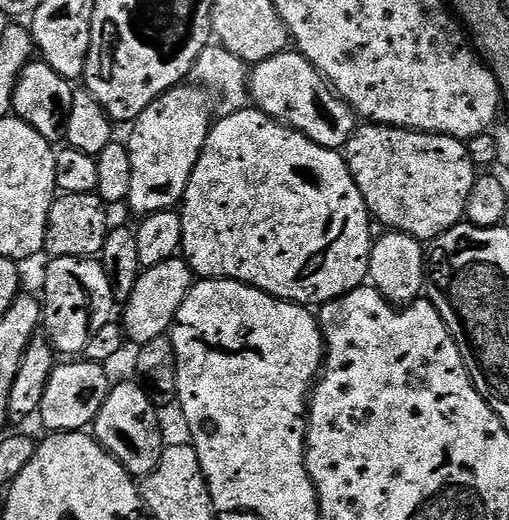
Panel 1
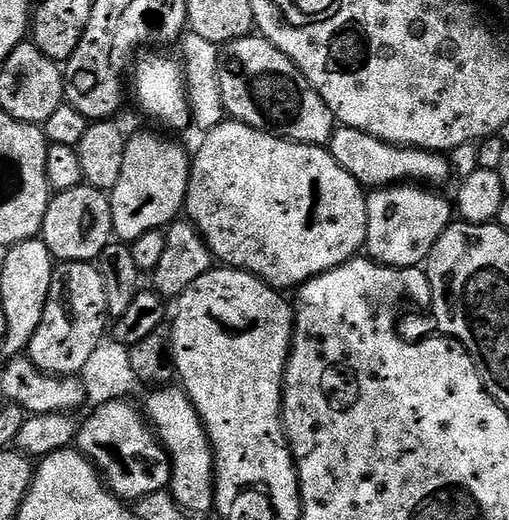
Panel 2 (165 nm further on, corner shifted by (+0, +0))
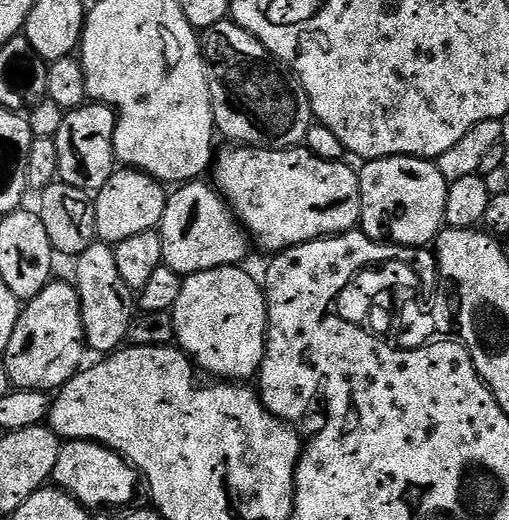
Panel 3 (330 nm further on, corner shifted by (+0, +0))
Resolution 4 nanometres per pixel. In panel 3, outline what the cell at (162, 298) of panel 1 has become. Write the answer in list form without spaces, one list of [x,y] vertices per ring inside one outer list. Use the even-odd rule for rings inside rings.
[[[203,179],[181,184],[168,196],[160,219],[163,267],[174,270],[181,278],[202,270],[231,268],[243,265],[250,249],[250,237],[244,225],[236,219],[228,201]]]

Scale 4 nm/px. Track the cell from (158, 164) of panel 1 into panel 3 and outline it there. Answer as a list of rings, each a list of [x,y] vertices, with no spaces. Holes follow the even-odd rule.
[[[121,167],[113,172],[110,182],[95,193],[96,235],[103,243],[115,246],[126,238],[134,238],[134,234],[159,229],[167,201],[166,188],[161,181],[134,168]]]

